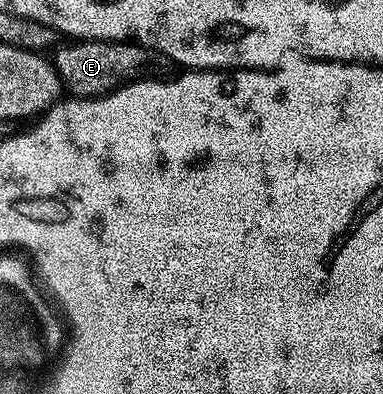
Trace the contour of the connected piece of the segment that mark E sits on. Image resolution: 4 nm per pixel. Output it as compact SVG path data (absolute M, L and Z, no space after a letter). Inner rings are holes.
M82 39L65 43L68 43L65 47L60 45L55 48L54 66L57 74L60 75L63 90L69 96L78 99L97 99L99 95L109 95L112 91L117 91L125 83L135 80L141 73L147 72L144 70L151 65L152 59L154 60L153 52L149 51L147 47L141 47L138 43L111 43L101 39Z

